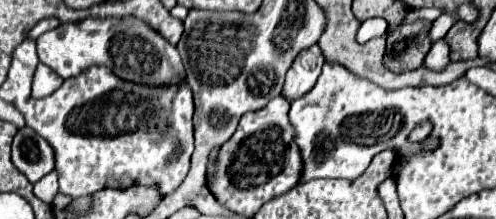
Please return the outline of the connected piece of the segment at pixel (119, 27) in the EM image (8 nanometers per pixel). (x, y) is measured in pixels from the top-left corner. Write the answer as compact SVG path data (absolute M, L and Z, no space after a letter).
M85 18L81 22L71 22L71 24L61 24L55 30L45 32L39 40L37 40L37 52L39 58L45 66L49 66L51 70L55 70L61 78L71 78L81 74L81 70L85 70L89 64L95 66L107 66L109 70L113 70L115 74L119 74L121 78L129 78L131 82L147 82L147 84L161 84L161 82L177 82L179 78L185 76L183 72L183 64L181 64L181 56L177 46L169 44L159 32L155 32L151 26L147 26L145 22L141 22L139 18Z

